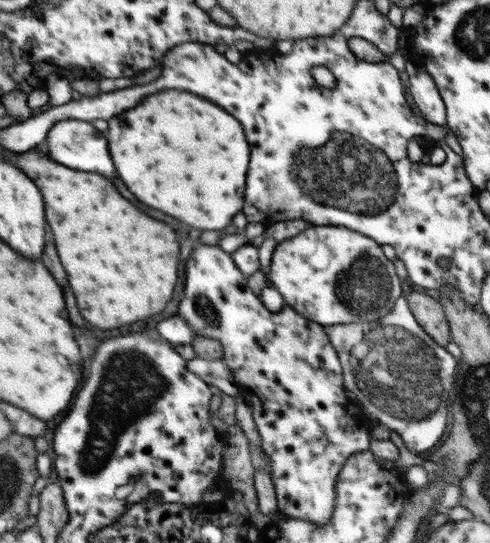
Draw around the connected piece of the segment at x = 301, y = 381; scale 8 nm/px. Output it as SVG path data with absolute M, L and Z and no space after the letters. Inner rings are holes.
M219 245L196 248L186 264L184 298L178 314L187 320L196 336L222 343L223 359L233 381L252 409L261 442L261 450L270 458L270 474L276 489L278 511L310 524L330 522L336 508L336 478L348 458L370 448L373 425L360 412L361 407L346 397L343 368L328 333L321 324L304 318L292 307L270 313L259 296L248 286L247 277Z

